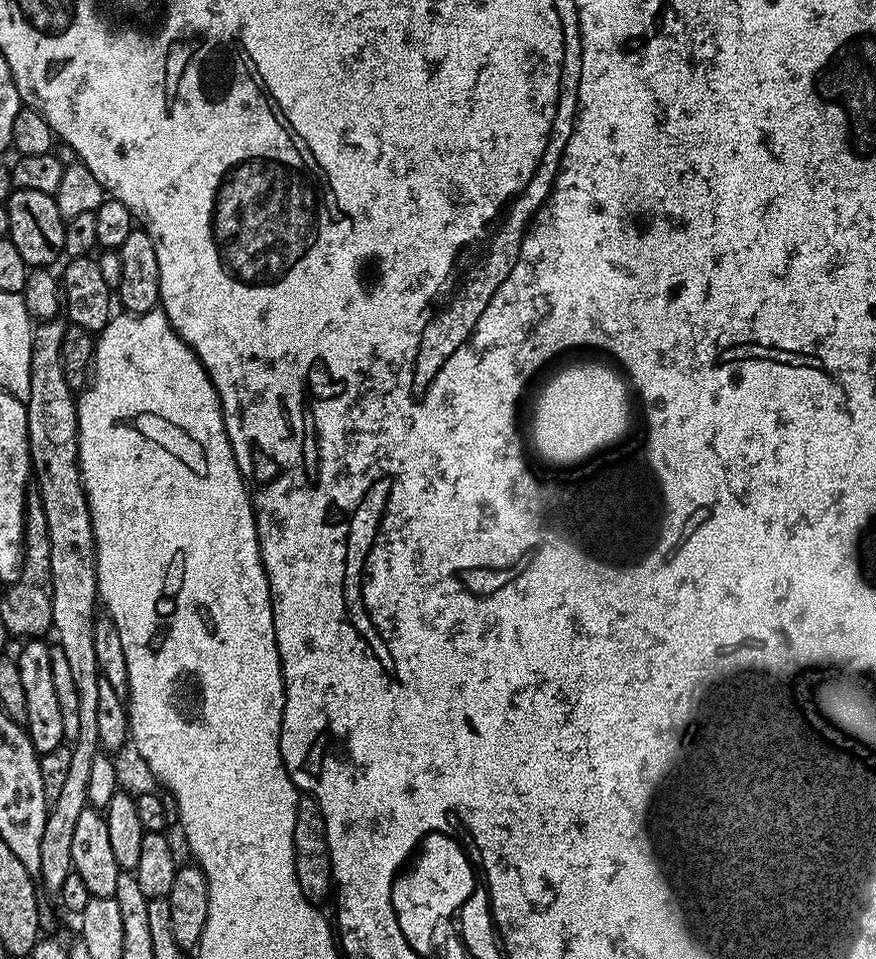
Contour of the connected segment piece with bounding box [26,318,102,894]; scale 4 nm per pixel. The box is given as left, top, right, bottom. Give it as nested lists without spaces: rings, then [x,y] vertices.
[[[55,318],[37,323],[32,330],[32,349],[30,350],[30,394],[26,401],[26,430],[32,459],[32,474],[35,491],[40,494],[42,510],[46,510],[46,526],[50,530],[50,582],[52,583],[52,626],[56,632],[55,643],[66,654],[74,687],[78,693],[78,738],[71,745],[70,771],[62,785],[58,798],[50,801],[46,831],[42,833],[41,861],[42,870],[38,880],[52,894],[59,894],[66,876],[72,872],[70,845],[76,819],[82,810],[89,807],[86,786],[90,782],[90,769],[94,758],[101,751],[98,738],[98,682],[102,679],[98,670],[98,658],[94,655],[94,620],[98,612],[98,593],[96,590],[96,539],[92,530],[92,515],[88,509],[88,499],[84,493],[84,483],[80,477],[78,462],[78,418],[74,389],[66,382],[62,370],[62,338],[66,324],[63,319]]]

